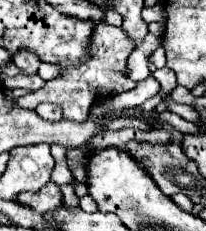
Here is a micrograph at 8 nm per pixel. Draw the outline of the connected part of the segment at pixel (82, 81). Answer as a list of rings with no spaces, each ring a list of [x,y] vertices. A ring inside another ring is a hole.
[[[98,23],[92,31],[92,37],[88,41],[88,57],[80,61],[80,65],[70,65],[64,67],[62,73],[50,81],[44,83],[42,89],[38,91],[28,91],[16,103],[22,109],[36,109],[40,103],[56,103],[62,107],[62,115],[68,121],[84,123],[88,119],[88,111],[94,103],[100,103],[108,97],[114,97],[126,89],[134,87],[134,81],[124,75],[126,69],[126,59],[134,51],[134,45],[130,45],[130,39],[122,29],[116,29],[108,23]]]

